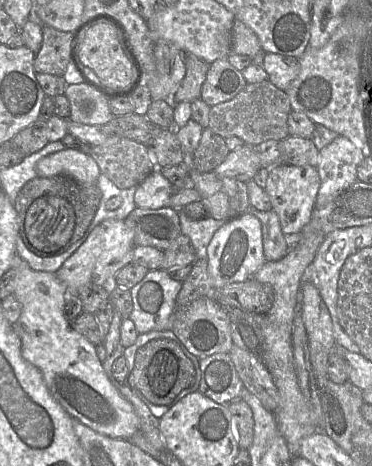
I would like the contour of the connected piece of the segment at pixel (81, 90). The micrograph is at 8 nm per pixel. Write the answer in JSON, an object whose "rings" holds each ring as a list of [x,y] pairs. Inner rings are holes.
{"rings":[[[83,82],[68,85],[64,96],[67,97],[70,104],[68,121],[85,125],[106,125],[113,118],[109,100]]]}

